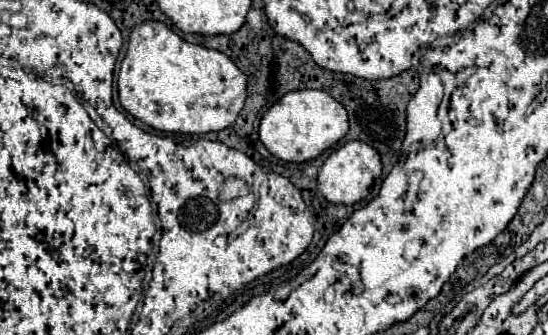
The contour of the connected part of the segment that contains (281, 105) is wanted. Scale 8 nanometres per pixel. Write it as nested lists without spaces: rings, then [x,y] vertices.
[[[299,89],[283,95],[261,119],[259,139],[281,161],[305,163],[335,147],[349,131],[347,113],[329,93],[319,89]]]

